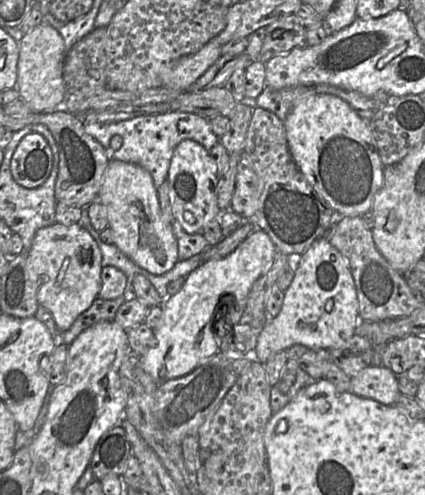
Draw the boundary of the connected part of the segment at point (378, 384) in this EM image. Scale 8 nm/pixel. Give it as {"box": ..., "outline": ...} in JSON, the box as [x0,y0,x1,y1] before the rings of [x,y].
{"box":[350,365,400,405],"outline":[[[369,365],[351,377],[350,392],[384,405],[394,405],[400,391],[398,380],[385,366]]]}

